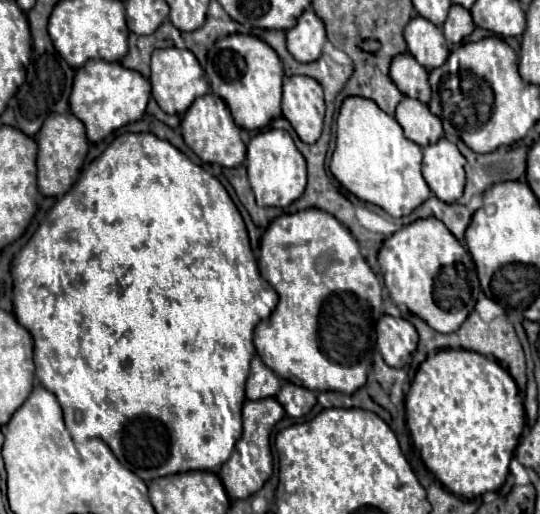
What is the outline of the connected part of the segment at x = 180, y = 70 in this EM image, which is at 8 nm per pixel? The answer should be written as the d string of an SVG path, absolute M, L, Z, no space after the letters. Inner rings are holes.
M168 47L168 49L154 49L152 53L152 75L150 75L150 85L152 85L152 97L160 105L160 109L168 115L182 115L196 97L208 93L208 81L204 77L204 71L194 57L192 51L188 49L178 49L178 47Z

